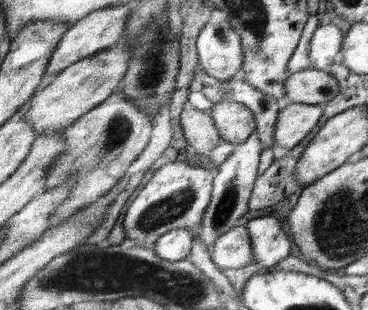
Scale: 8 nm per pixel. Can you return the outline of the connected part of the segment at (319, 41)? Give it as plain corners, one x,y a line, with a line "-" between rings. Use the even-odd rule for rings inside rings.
331,23
320,24
309,43
310,66
319,70
329,69
335,55
340,53
343,41
344,36
339,27

